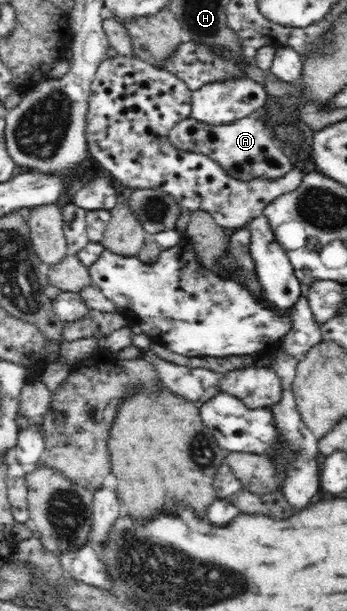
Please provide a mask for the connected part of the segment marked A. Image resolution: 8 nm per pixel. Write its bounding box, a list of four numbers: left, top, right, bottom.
[168,114,292,180]

